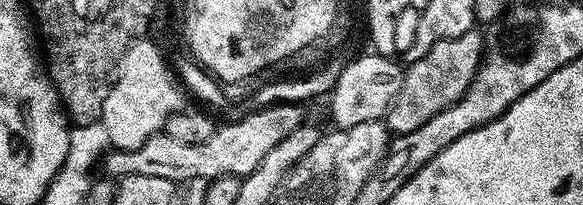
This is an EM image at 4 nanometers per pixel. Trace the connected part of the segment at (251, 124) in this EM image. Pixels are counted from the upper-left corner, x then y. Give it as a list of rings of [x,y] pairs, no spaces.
[[[274,103],[245,118],[231,123],[218,124],[217,129],[207,139],[207,143],[179,143],[164,131],[151,135],[143,147],[134,149],[113,149],[103,157],[105,169],[110,178],[120,179],[127,175],[156,175],[158,179],[171,179],[174,183],[215,177],[240,177],[242,179],[263,163],[267,151],[278,143],[283,143],[291,131],[306,124],[307,117],[297,103]]]

